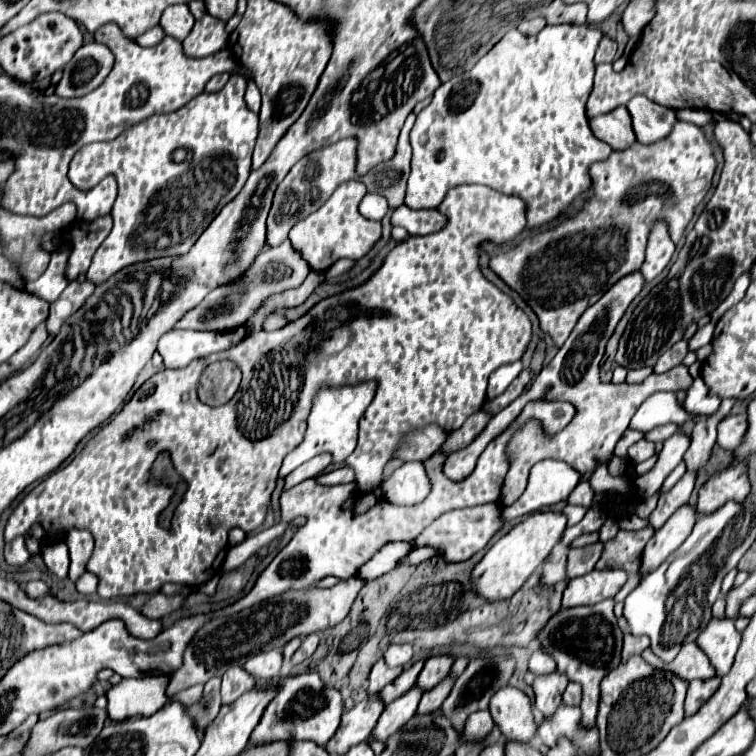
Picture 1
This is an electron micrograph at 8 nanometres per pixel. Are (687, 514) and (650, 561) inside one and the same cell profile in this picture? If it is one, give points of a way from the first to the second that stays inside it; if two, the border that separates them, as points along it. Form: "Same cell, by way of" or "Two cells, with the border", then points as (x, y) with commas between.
Same cell, by way of (655, 557)

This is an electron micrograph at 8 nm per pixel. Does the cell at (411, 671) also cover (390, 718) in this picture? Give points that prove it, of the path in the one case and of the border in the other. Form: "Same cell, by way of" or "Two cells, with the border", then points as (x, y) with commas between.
Two cells, with the border (385, 705), (398, 699), (401, 695), (405, 695), (411, 687), (416, 686)

